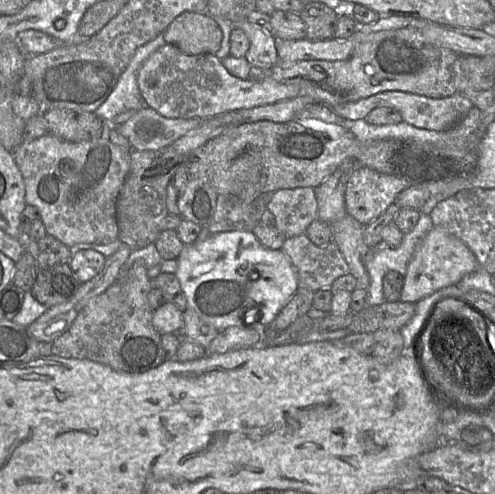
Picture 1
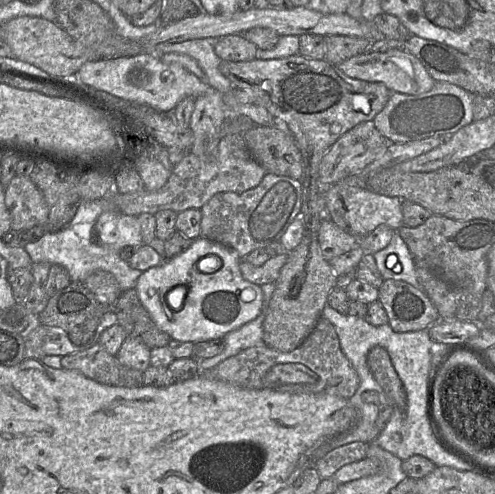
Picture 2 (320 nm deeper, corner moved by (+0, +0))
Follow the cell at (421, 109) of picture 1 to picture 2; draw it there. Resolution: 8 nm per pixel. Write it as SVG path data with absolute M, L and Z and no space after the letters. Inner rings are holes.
M436 81L430 91L422 94L392 92L373 122L389 143L407 143L440 135L453 135L474 121L473 104L472 93L451 83Z

